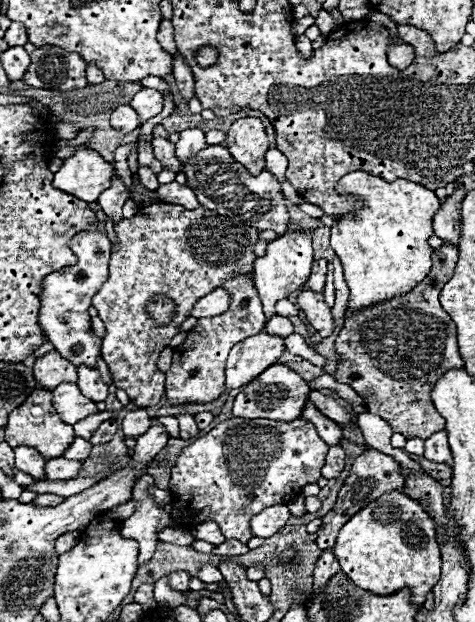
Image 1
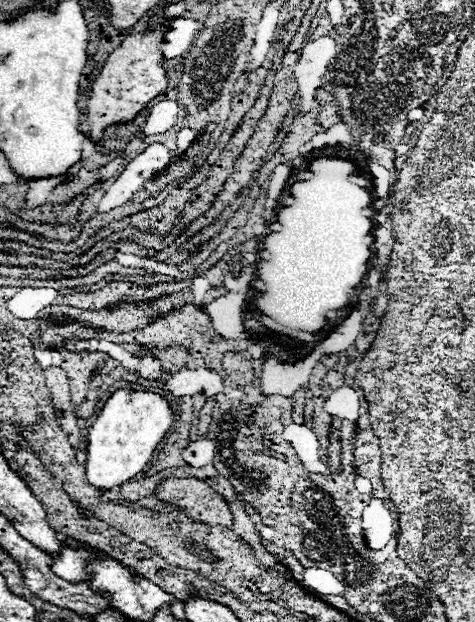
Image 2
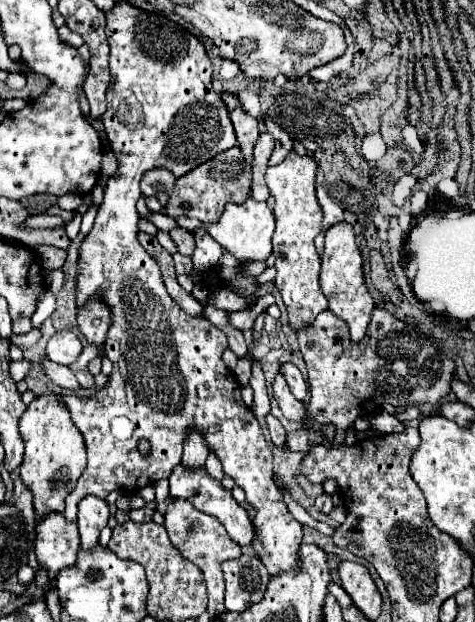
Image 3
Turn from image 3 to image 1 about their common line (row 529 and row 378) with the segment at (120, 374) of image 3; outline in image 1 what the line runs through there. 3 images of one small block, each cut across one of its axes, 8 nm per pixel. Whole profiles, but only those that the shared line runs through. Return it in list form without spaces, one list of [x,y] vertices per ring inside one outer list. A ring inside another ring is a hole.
[[[272,364],[266,368],[266,372],[258,374],[246,388],[240,392],[234,400],[234,416],[238,418],[266,418],[266,420],[278,420],[278,422],[290,422],[300,418],[304,404],[306,404],[306,392],[310,392],[308,384],[288,366]]]

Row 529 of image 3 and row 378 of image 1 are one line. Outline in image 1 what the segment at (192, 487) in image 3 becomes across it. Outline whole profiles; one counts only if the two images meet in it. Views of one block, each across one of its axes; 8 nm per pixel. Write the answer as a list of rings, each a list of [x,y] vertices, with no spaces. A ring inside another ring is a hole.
[[[260,332],[232,346],[226,362],[226,390],[240,388],[272,366],[284,352],[284,338]]]

